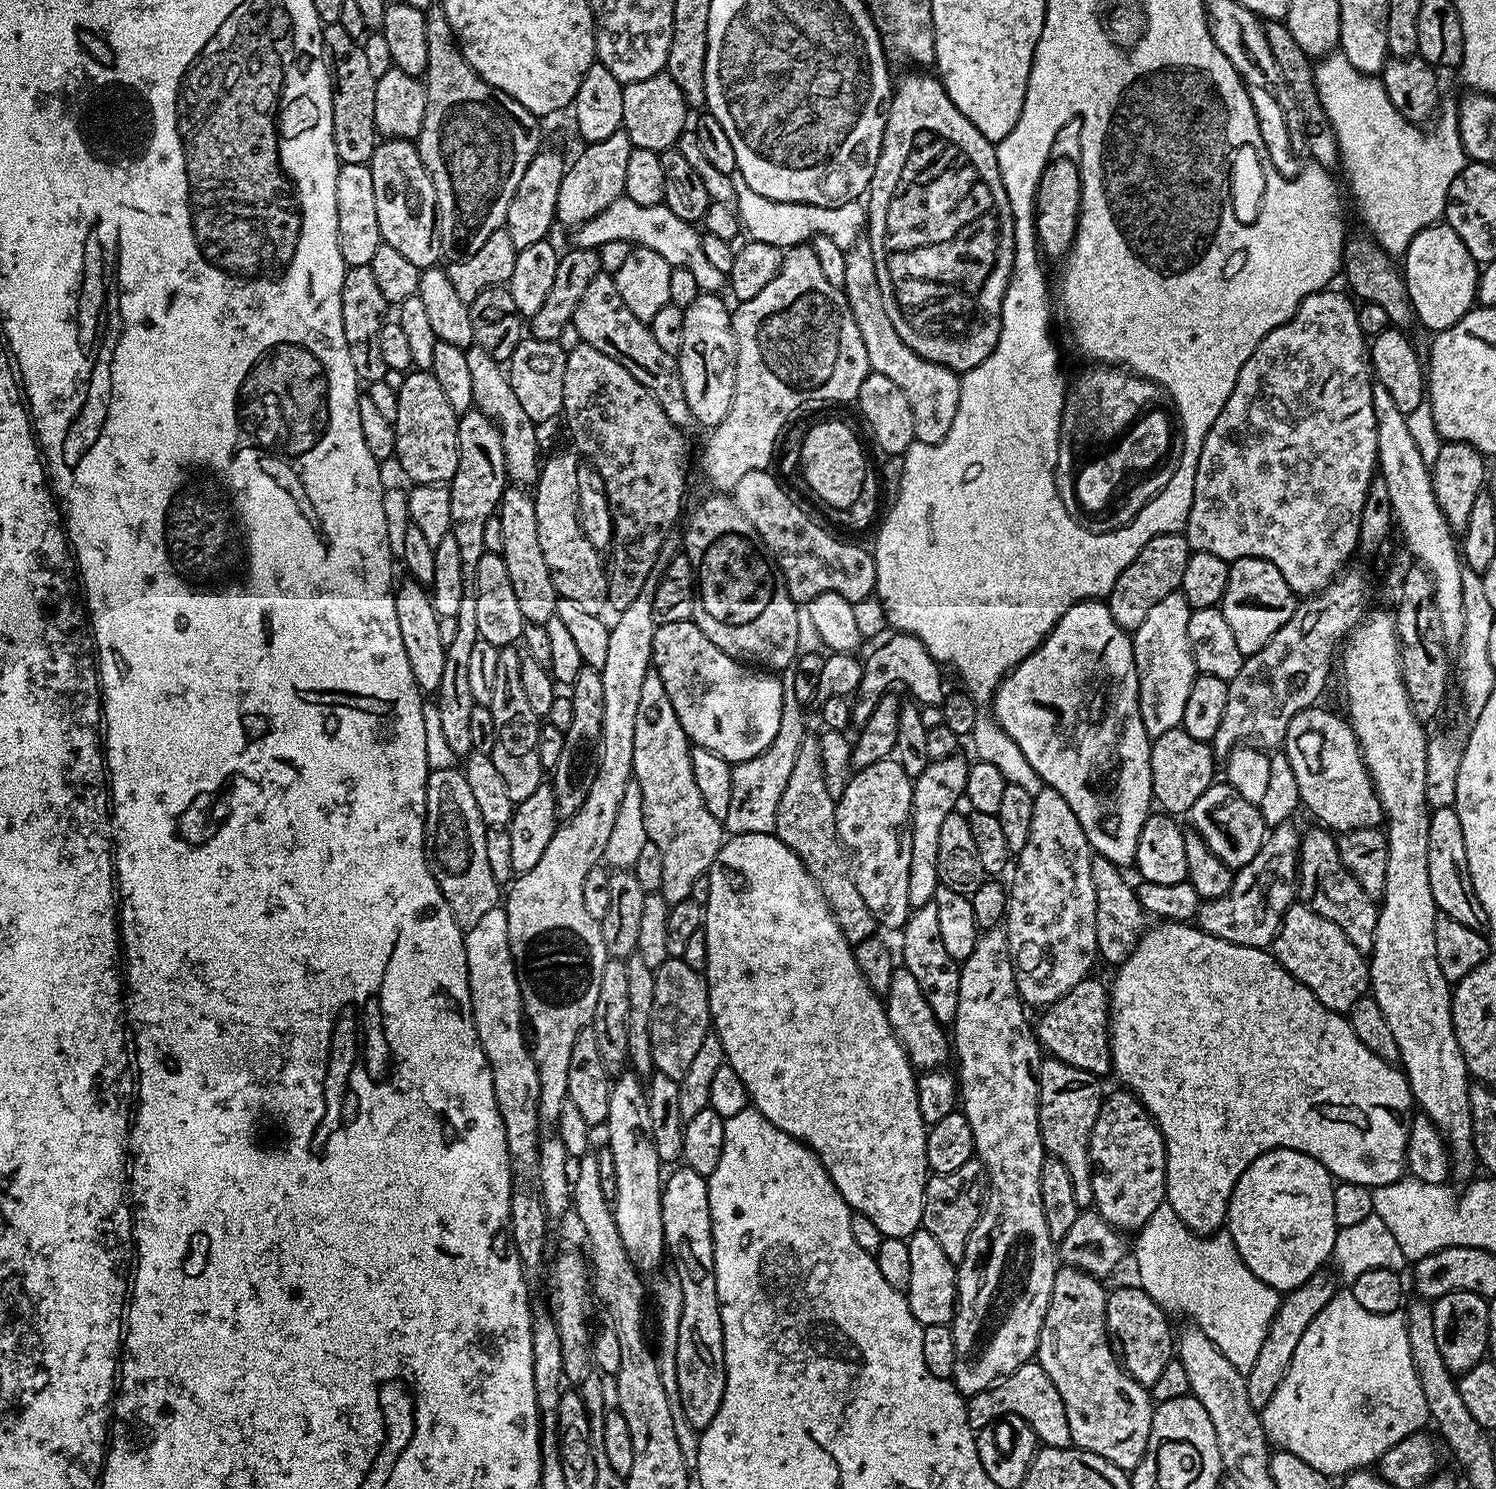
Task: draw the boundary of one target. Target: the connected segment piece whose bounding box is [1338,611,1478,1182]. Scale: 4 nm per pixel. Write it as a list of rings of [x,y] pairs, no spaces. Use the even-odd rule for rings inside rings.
[[[1391,611],[1376,612],[1371,616],[1372,613],[1367,618],[1361,620],[1360,623],[1347,634],[1342,644],[1342,651],[1338,656],[1338,668],[1340,664],[1340,688],[1344,691],[1344,704],[1348,707],[1346,719],[1348,723],[1352,725],[1352,733],[1356,736],[1357,742],[1360,743],[1360,755],[1364,758],[1364,765],[1368,767],[1368,773],[1372,779],[1376,797],[1380,800],[1380,810],[1386,824],[1388,820],[1388,828],[1386,827],[1386,835],[1388,837],[1387,880],[1386,886],[1384,887],[1382,903],[1379,905],[1380,917],[1378,918],[1378,926],[1376,927],[1374,950],[1370,954],[1370,995],[1376,999],[1378,1006],[1382,1006],[1382,1014],[1386,1014],[1386,1023],[1390,1025],[1390,1030],[1394,1034],[1394,1038],[1398,1038],[1398,1050],[1400,1051],[1398,1064],[1404,1075],[1407,1076],[1409,1086],[1412,1087],[1413,1101],[1418,1105],[1419,1111],[1423,1113],[1423,1115],[1429,1116],[1434,1122],[1434,1126],[1438,1126],[1438,1130],[1444,1135],[1444,1141],[1448,1143],[1451,1175],[1455,1177],[1455,1179],[1457,1176],[1458,1179],[1464,1180],[1463,1182],[1468,1182],[1473,1179],[1474,1173],[1472,1173],[1472,1171],[1477,1171],[1478,1168],[1476,1151],[1472,1145],[1470,1098],[1468,1097],[1470,1077],[1468,1075],[1468,1067],[1466,1066],[1466,1058],[1462,1058],[1462,1050],[1458,1046],[1458,1038],[1454,1034],[1454,1022],[1452,1021],[1452,988],[1450,987],[1450,982],[1442,974],[1442,966],[1438,966],[1438,950],[1434,947],[1434,926],[1436,925],[1438,909],[1434,902],[1434,894],[1430,894],[1430,874],[1426,874],[1426,834],[1428,833],[1428,818],[1430,815],[1428,799],[1426,798],[1426,750],[1428,749],[1429,737],[1427,735],[1424,736],[1425,725],[1416,717],[1408,701],[1406,686],[1404,685],[1402,670],[1400,669],[1400,639],[1396,637],[1396,622],[1393,613]]]

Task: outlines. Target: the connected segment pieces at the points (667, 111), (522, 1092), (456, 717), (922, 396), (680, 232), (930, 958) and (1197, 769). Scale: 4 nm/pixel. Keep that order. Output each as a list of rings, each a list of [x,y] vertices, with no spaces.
[[[667,71],[653,76],[647,75],[642,82],[630,82],[622,90],[622,131],[630,138],[633,148],[663,152],[671,148],[686,130],[684,124],[688,120],[690,109],[684,103],[682,90],[678,90],[678,82],[670,78]]]
[[[503,907],[487,911],[482,919],[466,932],[464,938],[468,985],[472,1003],[472,1021],[482,1050],[494,1078],[494,1098],[502,1114],[506,1130],[508,1155],[517,1165],[528,1170],[536,1167],[536,1149],[542,1139],[542,1125],[538,1110],[538,1066],[526,1039],[524,1000],[516,977],[516,963],[512,961],[508,919]]]
[[[473,410],[463,413],[457,419],[458,426],[458,470],[454,470],[454,478],[447,485],[450,490],[450,535],[458,542],[459,555],[462,558],[462,582],[464,583],[464,593],[462,602],[458,605],[456,615],[457,625],[455,627],[455,637],[446,647],[446,662],[442,666],[442,682],[438,682],[434,693],[434,701],[437,704],[439,720],[442,725],[443,737],[446,743],[453,750],[457,758],[463,758],[472,751],[470,742],[470,714],[476,705],[476,699],[470,690],[469,681],[469,659],[474,642],[481,638],[478,634],[478,621],[476,612],[476,567],[478,561],[482,559],[482,554],[486,552],[486,522],[490,522],[497,515],[500,500],[504,497],[504,490],[509,483],[508,471],[506,470],[506,454],[502,446],[502,434],[500,427],[495,420],[491,420],[485,412]]]
[[[867,238],[854,242],[852,248],[844,253],[846,258],[846,282],[842,295],[847,300],[854,314],[854,322],[858,322],[858,330],[862,334],[862,342],[866,345],[866,358],[871,371],[886,374],[906,394],[906,402],[910,402],[910,410],[914,414],[914,434],[921,444],[937,444],[950,434],[950,426],[954,426],[954,414],[958,414],[958,398],[960,397],[961,377],[951,372],[946,366],[938,366],[910,350],[902,338],[898,338],[898,330],[894,330],[886,306],[882,304],[882,290],[878,286],[878,270],[874,266],[874,254]]]
[[[623,195],[617,198],[606,210],[599,212],[594,218],[579,225],[575,229],[577,248],[590,248],[598,250],[604,243],[614,242],[615,239],[628,240],[633,246],[649,252],[655,252],[663,263],[672,265],[673,268],[688,268],[690,274],[698,282],[701,293],[716,294],[726,284],[726,274],[717,270],[706,258],[702,251],[701,233],[696,232],[697,225],[690,220],[678,218],[674,210],[666,205],[655,204],[654,206],[638,206],[638,202],[631,200],[629,196]]]
[[[935,902],[912,909],[902,929],[902,935],[904,937],[900,940],[900,952],[904,955],[903,967],[908,968],[910,974],[914,974],[918,990],[922,990],[922,998],[926,998],[930,1010],[934,1010],[934,1018],[938,1018],[940,1024],[951,1025],[958,1010],[960,964],[954,958],[950,958],[945,944],[942,943],[938,906]]]
[[[1183,726],[1166,730],[1166,734],[1152,740],[1150,750],[1150,778],[1152,779],[1153,801],[1165,813],[1180,818],[1180,815],[1191,813],[1194,802],[1217,779],[1216,763],[1218,757],[1207,740],[1190,738]]]

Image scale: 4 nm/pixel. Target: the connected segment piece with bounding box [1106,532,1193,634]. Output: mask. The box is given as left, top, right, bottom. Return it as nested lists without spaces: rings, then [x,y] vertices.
[[[1171,532],[1158,534],[1158,538],[1150,538],[1138,558],[1134,558],[1134,562],[1130,562],[1130,566],[1126,566],[1122,574],[1118,574],[1118,582],[1114,582],[1106,598],[1110,618],[1114,618],[1114,622],[1118,622],[1118,626],[1125,632],[1135,632],[1138,626],[1142,626],[1142,621],[1150,614],[1155,604],[1162,602],[1166,594],[1179,589],[1182,574],[1186,572],[1186,562],[1192,554],[1192,549],[1188,547],[1187,535]]]

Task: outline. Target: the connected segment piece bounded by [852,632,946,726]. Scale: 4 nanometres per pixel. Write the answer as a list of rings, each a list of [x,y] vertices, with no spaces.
[[[896,632],[889,640],[886,639],[881,639],[876,645],[881,644],[868,657],[863,657],[862,682],[854,693],[855,703],[852,705],[853,725],[863,726],[868,721],[874,706],[881,696],[891,689],[888,688],[891,684],[901,684],[902,687],[908,688],[909,694],[912,695],[909,697],[920,706],[940,706],[945,700],[946,689],[944,690],[944,682],[940,678],[941,665],[937,664],[930,650],[922,646],[920,639],[909,632]]]

